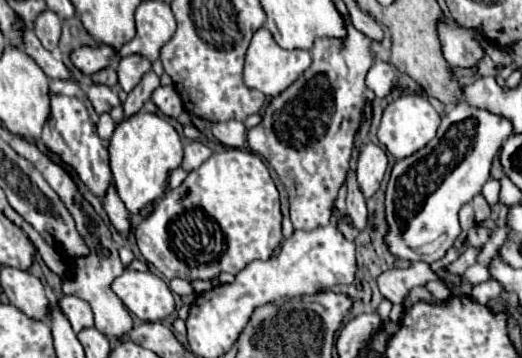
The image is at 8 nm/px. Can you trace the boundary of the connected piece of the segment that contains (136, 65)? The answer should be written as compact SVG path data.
M140 55L122 57L118 65L118 85L128 93L140 83L144 73L148 73L150 69L152 69L152 63L146 57L140 57Z

